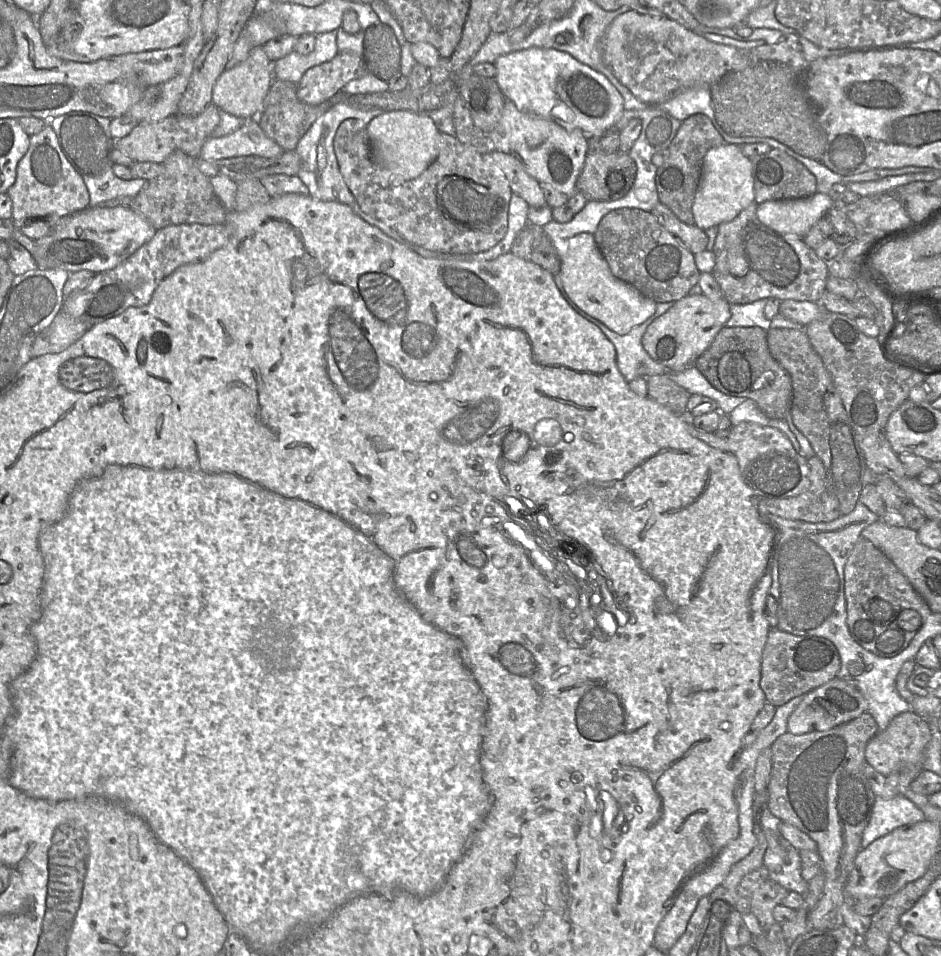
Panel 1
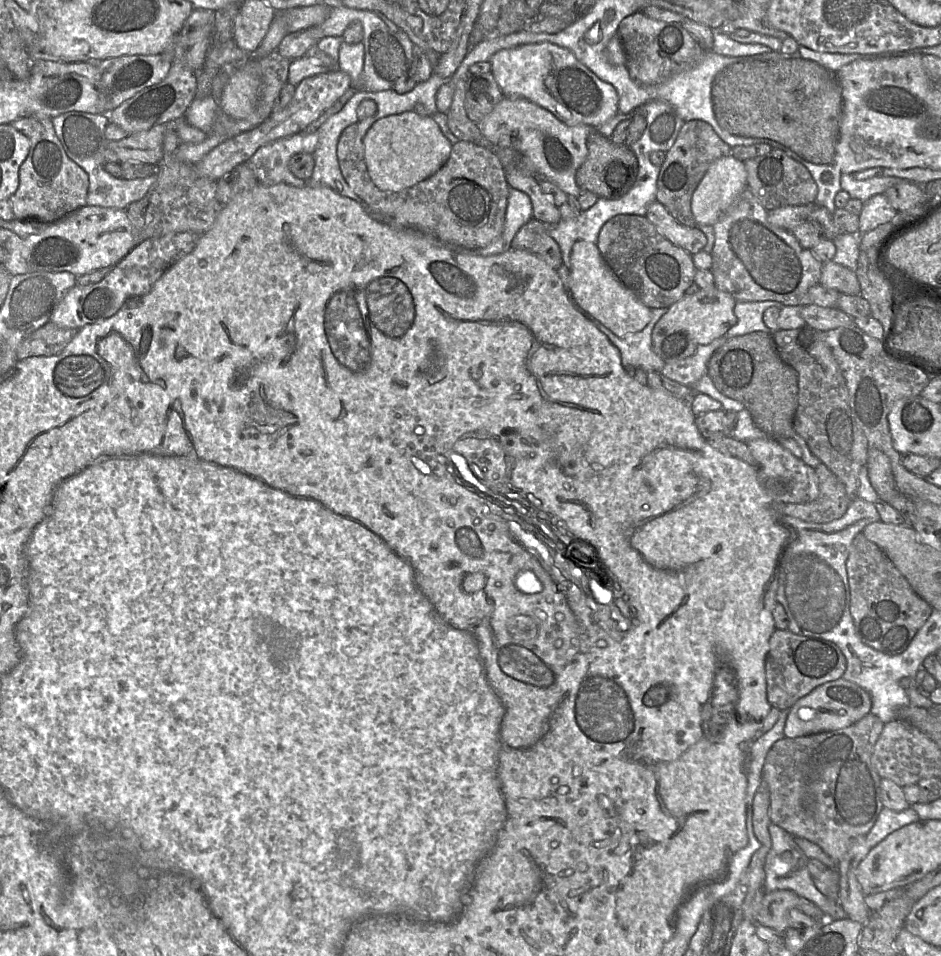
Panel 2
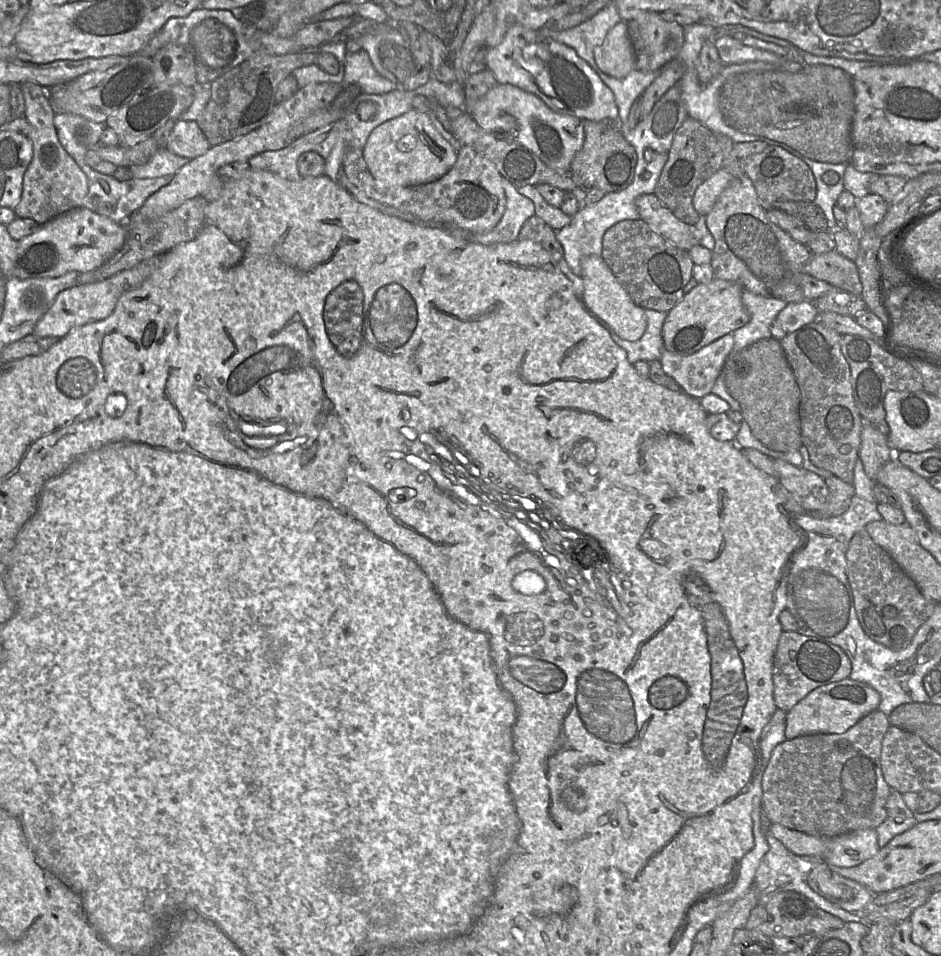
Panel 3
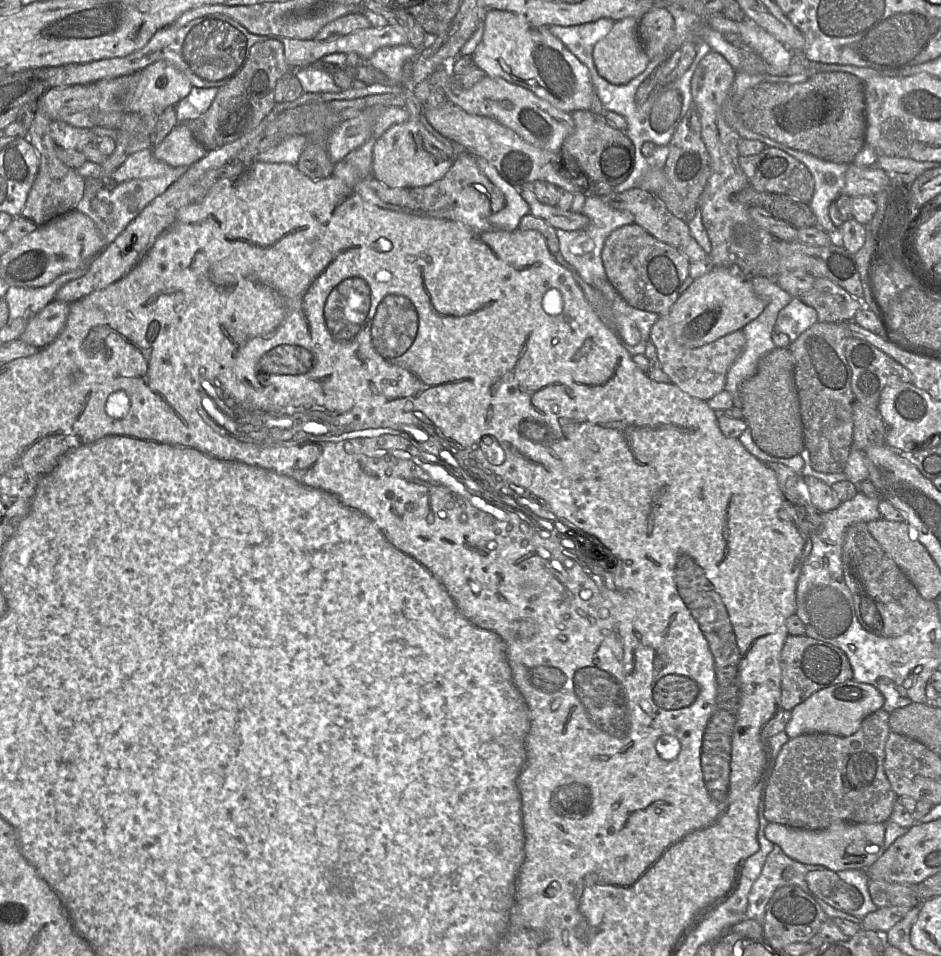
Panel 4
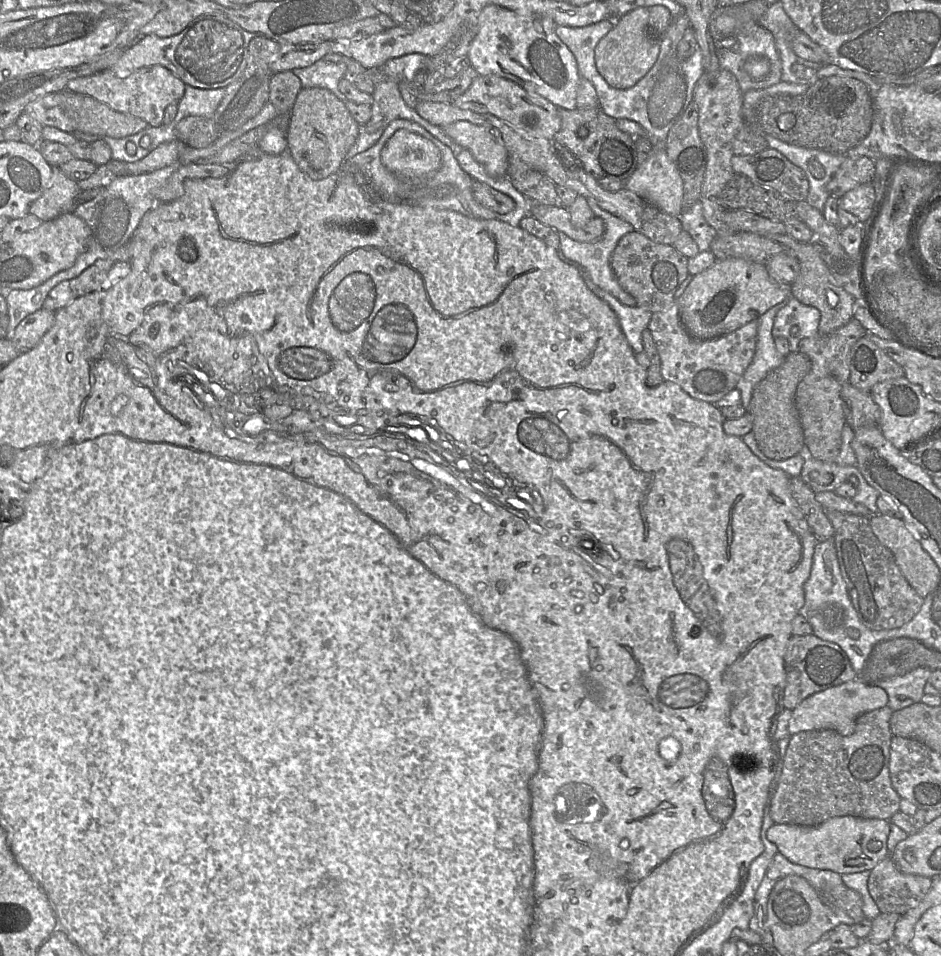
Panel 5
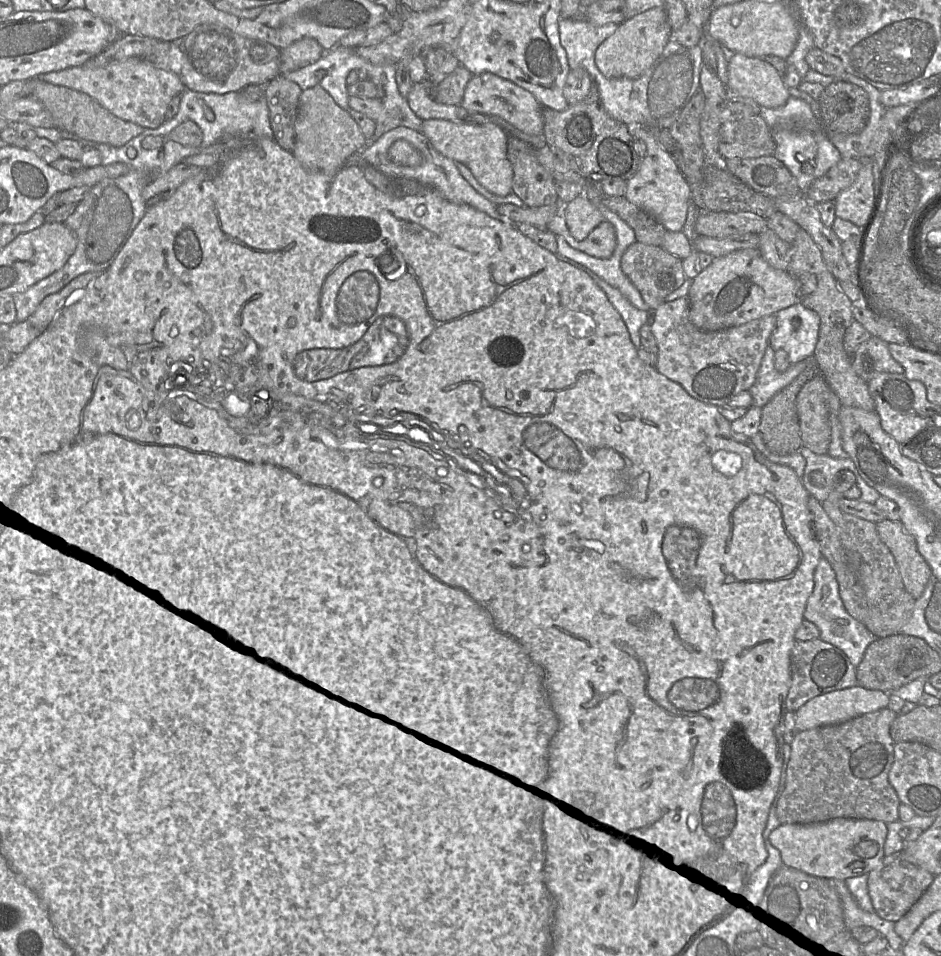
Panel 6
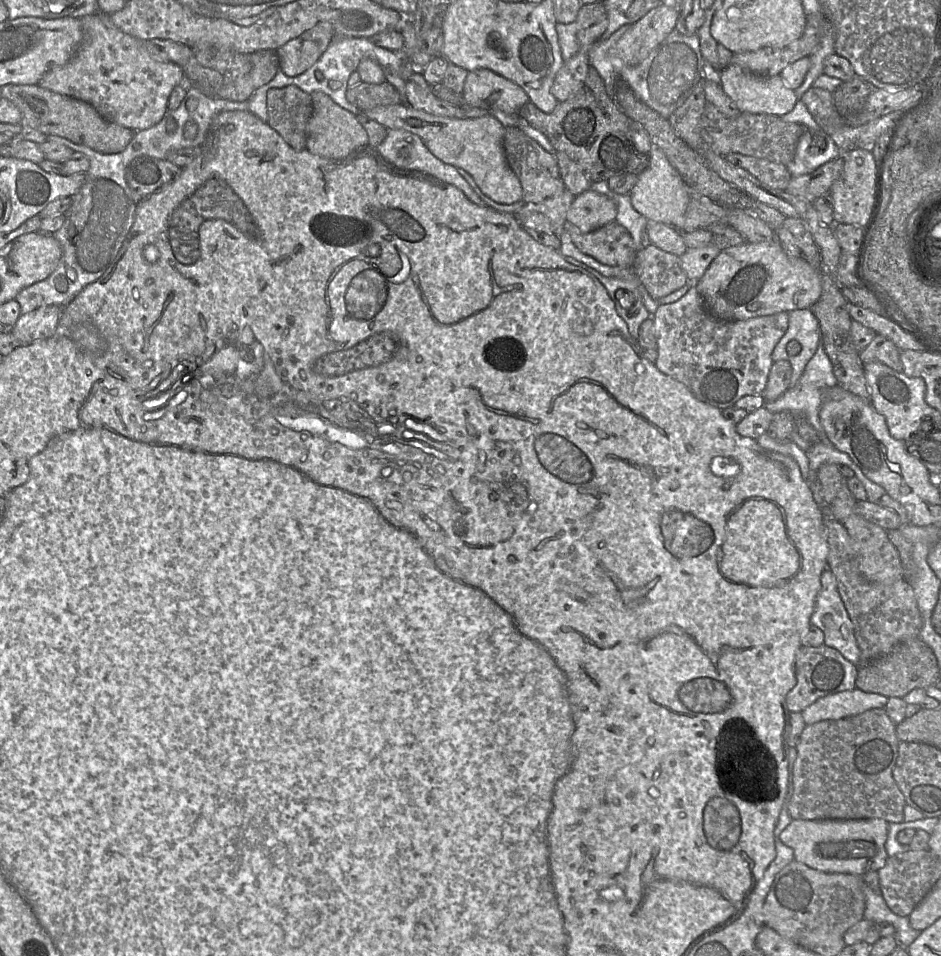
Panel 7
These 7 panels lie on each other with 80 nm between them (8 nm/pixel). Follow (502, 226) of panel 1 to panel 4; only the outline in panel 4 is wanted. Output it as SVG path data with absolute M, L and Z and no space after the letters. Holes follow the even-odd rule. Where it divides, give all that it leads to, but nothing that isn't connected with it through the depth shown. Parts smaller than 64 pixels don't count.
M468 151L457 155L446 175L428 186L394 189L382 184L374 176L366 177L362 182L386 203L424 212L452 210L459 207L474 216L487 219L506 205L504 193L480 171L476 157Z

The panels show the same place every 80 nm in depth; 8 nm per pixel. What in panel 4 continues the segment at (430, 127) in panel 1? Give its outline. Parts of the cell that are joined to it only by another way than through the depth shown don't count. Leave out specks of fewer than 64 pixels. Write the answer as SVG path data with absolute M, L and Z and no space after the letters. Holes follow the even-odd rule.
M411 86L404 87L407 95L404 108L412 118L390 127L376 141L373 148L373 176L390 188L428 186L443 178L456 159L452 148L448 148L425 128L421 121L422 104L412 92Z

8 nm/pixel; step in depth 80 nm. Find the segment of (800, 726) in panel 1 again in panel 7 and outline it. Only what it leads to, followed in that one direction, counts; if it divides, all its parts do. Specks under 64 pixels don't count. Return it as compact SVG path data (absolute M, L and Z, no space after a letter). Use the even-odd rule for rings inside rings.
M858 688L822 697L805 708L801 714L806 725L823 720L838 720L861 714L874 708L885 708L888 697L864 692Z

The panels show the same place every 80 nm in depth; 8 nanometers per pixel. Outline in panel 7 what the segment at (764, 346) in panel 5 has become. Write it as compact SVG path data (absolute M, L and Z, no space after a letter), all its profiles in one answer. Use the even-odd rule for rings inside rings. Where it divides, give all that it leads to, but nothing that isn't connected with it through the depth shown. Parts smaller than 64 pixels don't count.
M820 330L820 344L817 347L817 350L815 352L815 354L813 355L813 357L809 360L809 362L807 363L799 381L797 382L797 384L793 387L790 387L784 394L782 394L777 400L772 401L772 402L766 402L764 407L769 410L770 412L774 413L778 413L778 412L782 412L782 411L787 411L790 412L795 416L804 416L807 421L810 423L810 425L817 431L818 435L819 435L819 441L820 441L820 435L826 435L825 431L821 425L821 421L819 418L819 411L820 411L820 407L823 401L823 395L826 389L831 388L836 386L837 383L837 379L833 373L833 367L832 367L832 363L827 355L827 353L825 352L824 346L821 343L821 330Z

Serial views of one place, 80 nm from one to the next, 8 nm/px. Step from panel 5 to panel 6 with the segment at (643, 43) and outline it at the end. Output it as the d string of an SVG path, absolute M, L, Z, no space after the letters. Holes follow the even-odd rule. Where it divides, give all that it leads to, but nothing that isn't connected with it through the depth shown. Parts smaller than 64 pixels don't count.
M656 7L625 19L596 50L595 63L607 78L637 78L660 56L671 38L672 29L664 7Z

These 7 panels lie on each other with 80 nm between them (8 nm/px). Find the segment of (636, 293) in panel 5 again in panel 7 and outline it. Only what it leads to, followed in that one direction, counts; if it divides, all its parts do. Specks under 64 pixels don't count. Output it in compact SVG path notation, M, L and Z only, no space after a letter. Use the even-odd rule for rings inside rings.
M653 244L636 252L632 270L654 300L669 295L688 282L680 257Z

